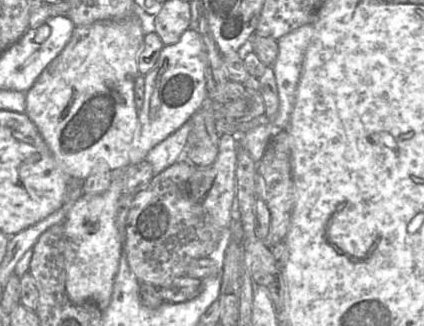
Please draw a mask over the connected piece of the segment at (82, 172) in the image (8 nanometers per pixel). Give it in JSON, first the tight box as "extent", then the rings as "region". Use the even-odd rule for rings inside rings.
{"extent":[25,17,145,180],"region":[[[138,17],[122,21],[99,20],[87,26],[75,26],[70,41],[25,93],[25,114],[36,125],[56,161],[71,179],[85,180],[99,161],[105,161],[111,170],[128,165],[138,125],[134,86],[139,75],[138,55],[143,48],[145,34]]]}

